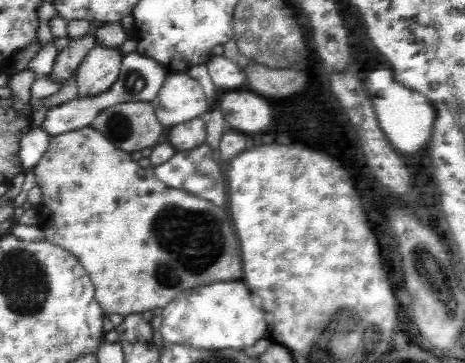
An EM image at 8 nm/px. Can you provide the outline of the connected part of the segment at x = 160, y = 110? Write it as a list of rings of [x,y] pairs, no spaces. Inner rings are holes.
[[[183,71],[169,72],[152,104],[159,123],[170,128],[209,111],[199,82]]]

